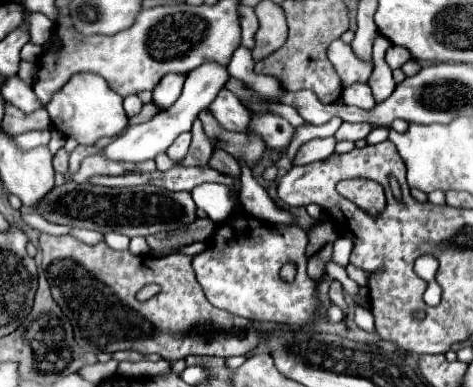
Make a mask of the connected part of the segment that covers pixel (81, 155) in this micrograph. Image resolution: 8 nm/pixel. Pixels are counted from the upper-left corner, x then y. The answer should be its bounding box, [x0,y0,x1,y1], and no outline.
[65,145,99,181]

